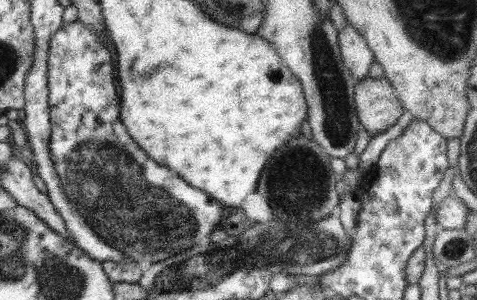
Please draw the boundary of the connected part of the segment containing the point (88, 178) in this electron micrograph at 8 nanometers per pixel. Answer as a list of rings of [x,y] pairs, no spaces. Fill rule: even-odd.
[[[65,22],[63,28],[57,32],[52,38],[51,50],[49,57],[49,84],[50,84],[50,105],[52,110],[53,134],[51,139],[51,150],[53,160],[58,168],[59,174],[64,182],[65,190],[79,209],[79,212],[87,218],[87,222],[99,234],[101,240],[114,246],[120,250],[126,258],[137,263],[143,271],[146,271],[152,264],[170,259],[175,254],[181,254],[190,248],[193,248],[193,242],[203,240],[209,237],[213,232],[213,226],[219,226],[223,220],[223,208],[221,204],[209,193],[203,192],[203,189],[193,188],[189,186],[186,180],[181,180],[175,172],[171,172],[169,168],[159,166],[157,162],[153,162],[149,156],[145,156],[145,152],[139,148],[139,145],[134,141],[134,137],[127,132],[126,125],[121,121],[121,104],[119,104],[119,96],[117,96],[117,86],[115,86],[115,76],[113,72],[113,58],[109,54],[109,50],[103,44],[100,36],[92,31],[84,22]]]

